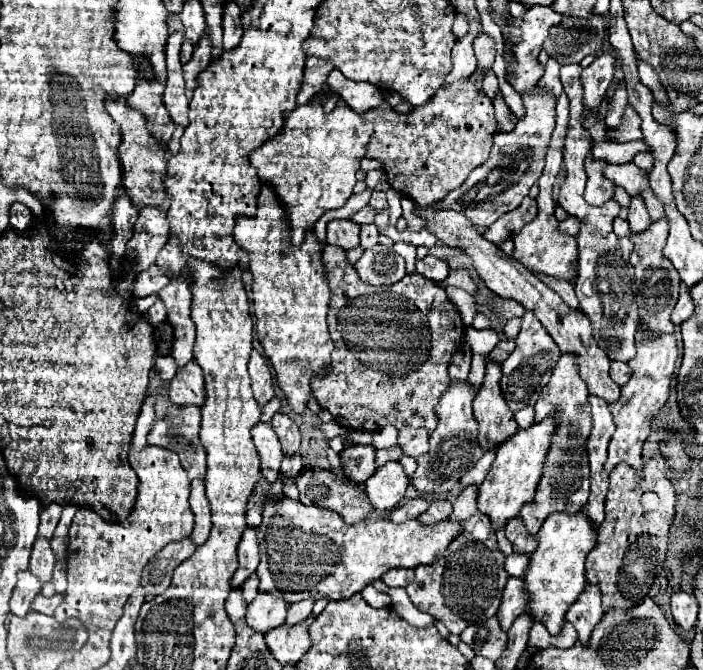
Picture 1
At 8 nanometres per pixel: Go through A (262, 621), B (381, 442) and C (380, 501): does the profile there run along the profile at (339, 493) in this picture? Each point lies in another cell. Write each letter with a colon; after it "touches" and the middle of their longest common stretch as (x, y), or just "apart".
A: apart
B: apart
C: touches (368, 498)

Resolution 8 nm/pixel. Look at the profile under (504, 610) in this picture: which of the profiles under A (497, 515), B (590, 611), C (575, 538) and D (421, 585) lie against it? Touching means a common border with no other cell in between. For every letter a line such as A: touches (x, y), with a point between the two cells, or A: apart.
A: apart
B: apart
C: touches (527, 592)
D: touches (501, 595)

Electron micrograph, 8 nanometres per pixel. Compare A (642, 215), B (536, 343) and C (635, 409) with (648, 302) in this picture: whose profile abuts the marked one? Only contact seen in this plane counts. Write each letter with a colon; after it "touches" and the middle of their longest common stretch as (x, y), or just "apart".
A: touches (643, 231)
B: apart
C: touches (653, 334)

